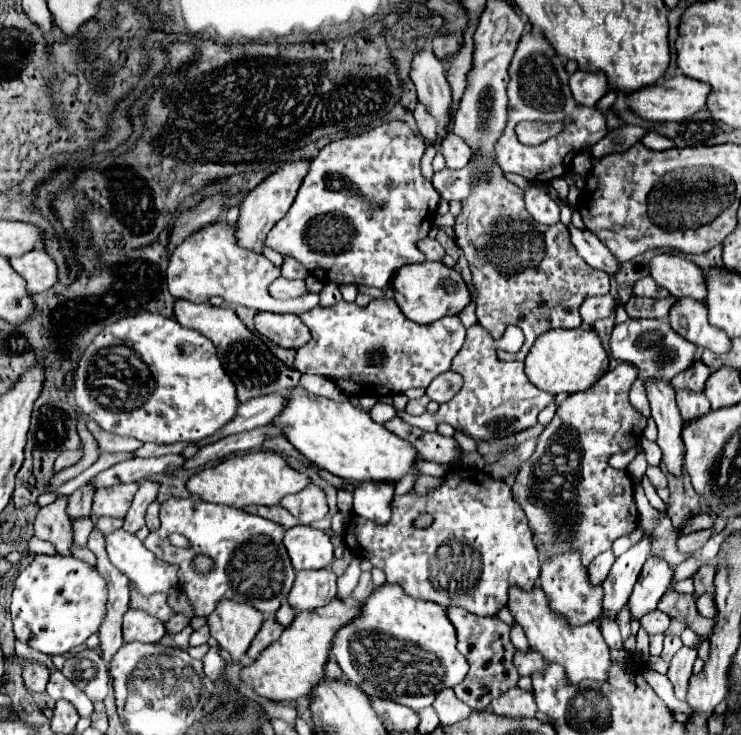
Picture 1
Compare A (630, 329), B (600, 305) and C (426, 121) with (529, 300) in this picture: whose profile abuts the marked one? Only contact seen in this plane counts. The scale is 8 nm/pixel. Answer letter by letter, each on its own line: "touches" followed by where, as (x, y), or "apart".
A: apart
B: touches (584, 301)
C: apart

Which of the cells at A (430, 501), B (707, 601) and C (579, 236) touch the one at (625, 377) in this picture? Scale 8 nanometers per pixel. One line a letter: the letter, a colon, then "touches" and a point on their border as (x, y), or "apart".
A: touches (527, 522)
B: apart
C: apart

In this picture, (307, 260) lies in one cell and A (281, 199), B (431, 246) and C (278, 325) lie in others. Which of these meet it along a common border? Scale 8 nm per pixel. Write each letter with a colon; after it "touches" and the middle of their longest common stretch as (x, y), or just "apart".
A: touches (290, 204)
B: touches (420, 248)
C: apart

